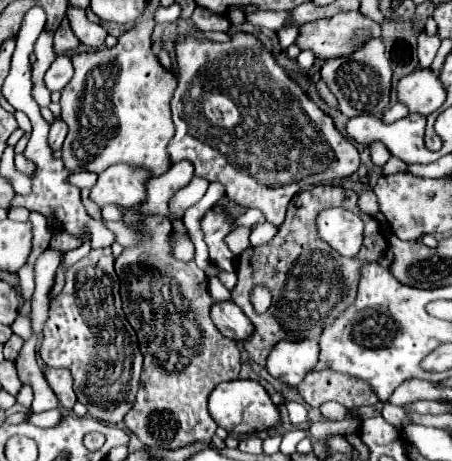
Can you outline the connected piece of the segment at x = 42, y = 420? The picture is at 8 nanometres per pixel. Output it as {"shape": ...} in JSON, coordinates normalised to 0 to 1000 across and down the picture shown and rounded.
{"shape":[[[113,887],[113,892],[95,892],[95,896],[69,896],[64,918],[82,922],[82,926],[117,926],[135,905],[131,887]]]}

